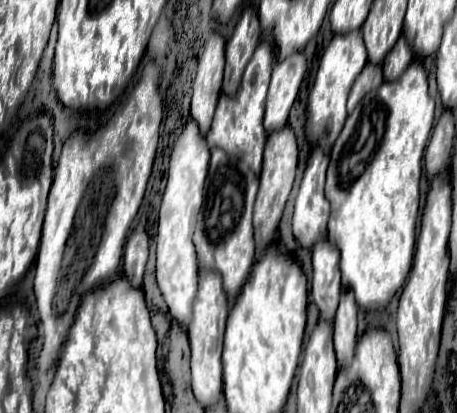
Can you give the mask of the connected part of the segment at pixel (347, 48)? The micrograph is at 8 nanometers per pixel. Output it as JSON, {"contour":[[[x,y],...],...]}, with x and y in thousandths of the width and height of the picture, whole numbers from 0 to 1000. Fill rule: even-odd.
{"contour":[[[761,77],[753,87],[731,87],[713,126],[700,140],[687,213],[678,218],[674,252],[670,252],[670,276],[674,276],[670,334],[683,354],[700,354],[713,373],[722,373],[735,334],[744,329],[744,315],[753,310],[753,295],[761,286],[761,266],[757,266],[761,223],[770,213],[770,199],[783,189],[788,169],[801,160],[801,150],[805,150],[805,131],[801,131],[788,77]]]}

